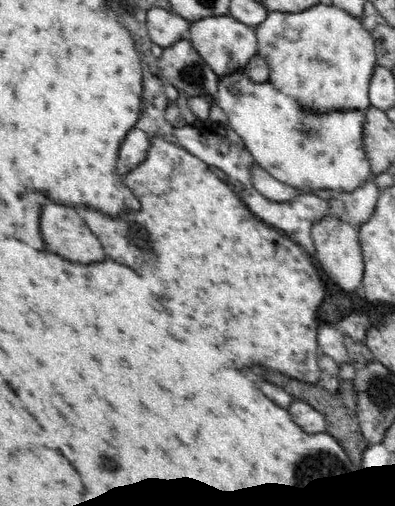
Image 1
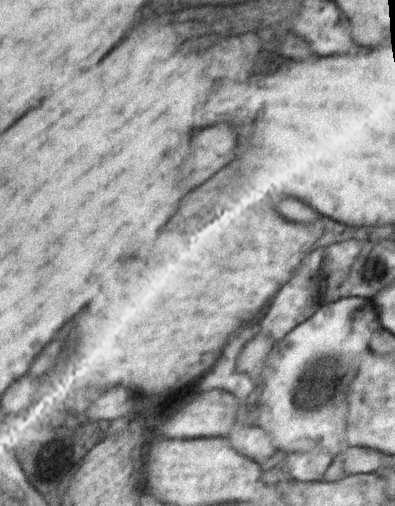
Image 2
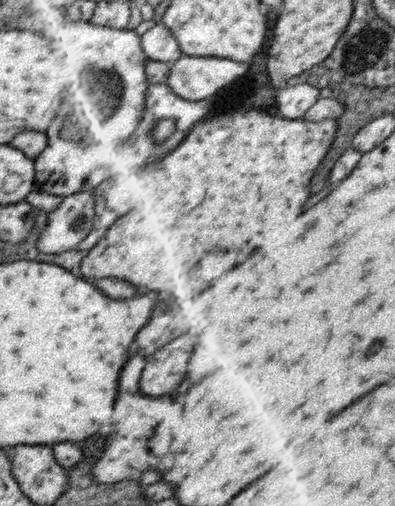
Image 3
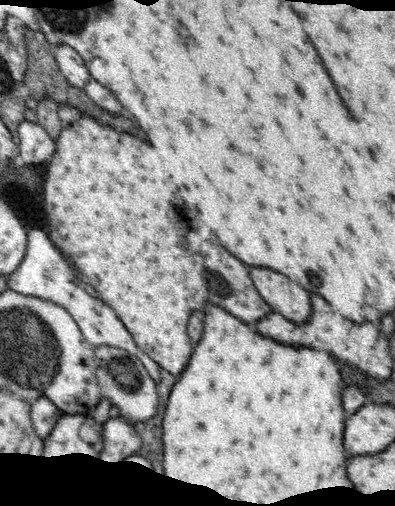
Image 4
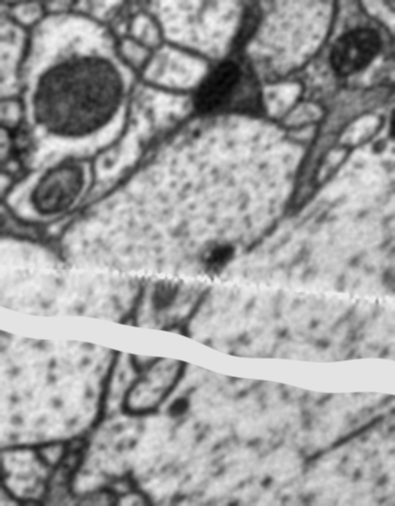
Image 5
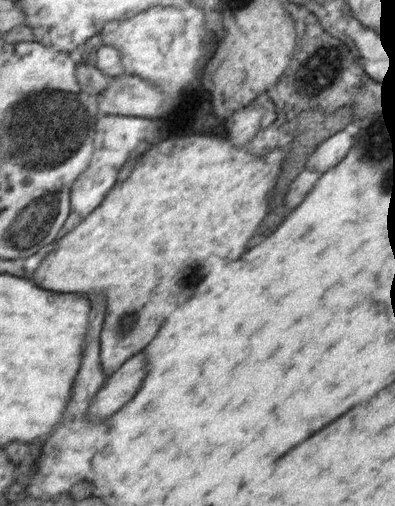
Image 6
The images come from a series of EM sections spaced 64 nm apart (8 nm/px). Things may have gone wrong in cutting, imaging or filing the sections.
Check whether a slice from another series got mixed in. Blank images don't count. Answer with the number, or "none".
none

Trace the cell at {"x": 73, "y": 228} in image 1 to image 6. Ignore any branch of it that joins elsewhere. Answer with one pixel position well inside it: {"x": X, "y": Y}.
{"x": 111, "y": 396}

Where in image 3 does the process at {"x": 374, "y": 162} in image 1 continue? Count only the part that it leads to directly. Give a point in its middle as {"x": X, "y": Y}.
{"x": 116, "y": 13}

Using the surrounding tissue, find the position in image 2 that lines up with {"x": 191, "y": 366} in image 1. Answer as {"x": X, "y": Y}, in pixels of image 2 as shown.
{"x": 67, "y": 279}

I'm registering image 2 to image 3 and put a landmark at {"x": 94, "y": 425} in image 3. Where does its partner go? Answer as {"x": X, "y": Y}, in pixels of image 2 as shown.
{"x": 280, "y": 84}

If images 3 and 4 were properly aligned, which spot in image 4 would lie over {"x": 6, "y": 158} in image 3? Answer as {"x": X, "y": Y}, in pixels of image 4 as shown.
{"x": 61, "y": 436}

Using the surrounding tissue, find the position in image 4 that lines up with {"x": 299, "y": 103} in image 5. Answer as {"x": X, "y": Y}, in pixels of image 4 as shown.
{"x": 42, "y": 131}

